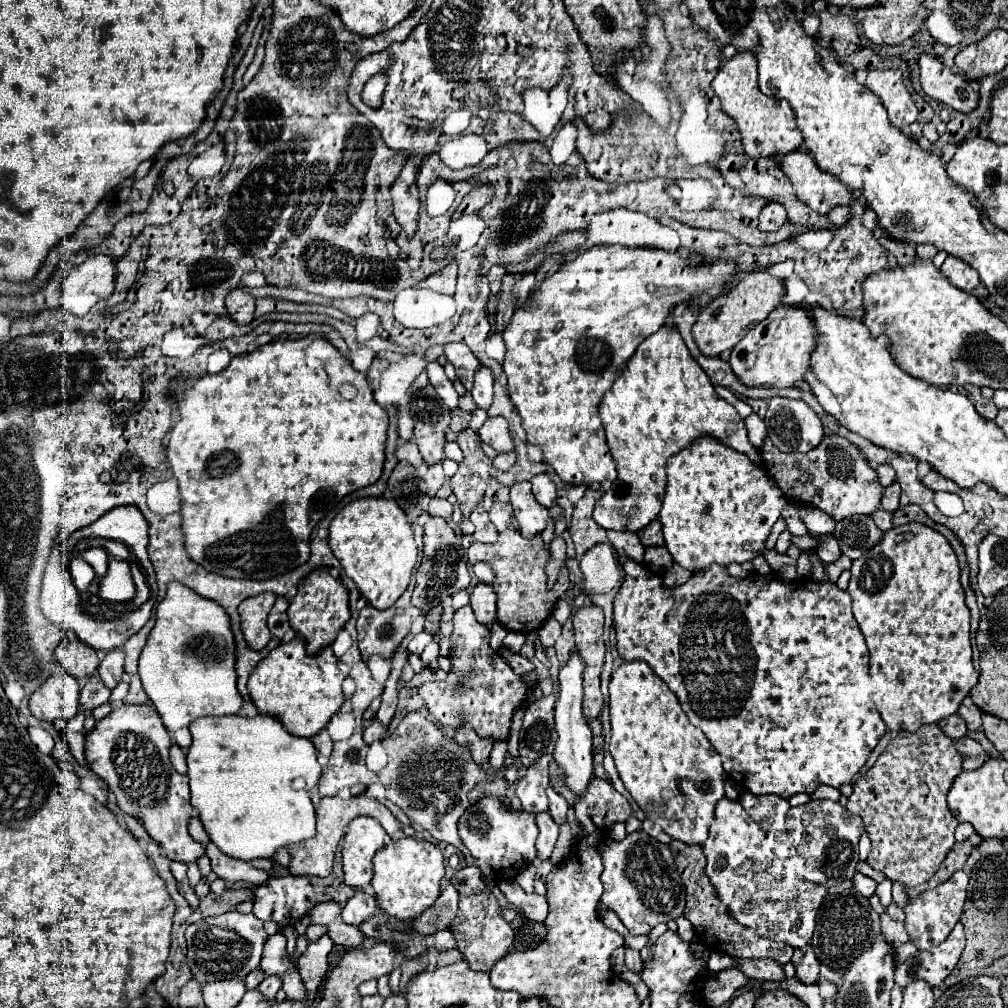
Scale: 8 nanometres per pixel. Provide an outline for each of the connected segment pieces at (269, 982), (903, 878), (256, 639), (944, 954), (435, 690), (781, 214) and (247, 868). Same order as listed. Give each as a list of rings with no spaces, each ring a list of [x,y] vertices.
[[[264,978],[258,986],[256,986],[256,990],[264,996],[264,998],[268,998],[268,1000],[272,1000],[274,996],[276,996],[276,992],[280,990],[280,978]]]
[[[924,724],[916,732],[900,732],[878,756],[876,764],[854,782],[854,792],[848,798],[850,802],[846,808],[862,818],[862,824],[872,840],[872,852],[866,862],[874,870],[884,872],[886,878],[902,882],[908,888],[934,876],[944,856],[954,846],[954,830],[958,822],[946,804],[946,794],[960,772],[962,758],[952,746],[952,738],[948,738],[936,724]]]
[[[264,592],[252,598],[246,598],[238,606],[238,614],[242,620],[242,632],[246,642],[254,650],[262,650],[270,642],[270,630],[268,630],[268,612],[274,606],[276,594]]]
[[[956,924],[942,944],[938,944],[932,950],[920,950],[916,956],[896,966],[896,982],[900,986],[906,986],[912,980],[926,980],[930,986],[938,986],[952,972],[962,950],[964,950],[964,928]]]
[[[470,606],[454,612],[454,630],[464,632],[464,648],[450,654],[452,668],[446,680],[426,682],[418,688],[418,696],[424,700],[430,716],[434,716],[444,728],[458,730],[462,724],[470,724],[480,738],[490,738],[494,742],[510,738],[512,716],[522,708],[536,688],[536,672],[518,676],[514,670],[490,648],[490,630],[480,624]]]
[[[770,202],[762,208],[758,220],[760,220],[758,228],[762,232],[776,232],[786,222],[786,210],[784,210],[784,206],[780,206],[776,202]]]
[[[212,842],[206,844],[206,854],[212,860],[212,870],[216,872],[216,876],[226,882],[264,884],[270,876],[270,872],[258,870],[250,862],[240,862],[238,858],[232,858],[232,856],[220,852],[220,848],[212,846]]]

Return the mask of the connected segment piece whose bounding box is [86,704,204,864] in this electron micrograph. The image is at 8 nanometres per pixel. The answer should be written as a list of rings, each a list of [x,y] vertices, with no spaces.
[[[116,704],[94,730],[86,734],[86,762],[114,792],[118,806],[142,820],[146,832],[176,862],[194,864],[204,856],[204,846],[188,834],[188,820],[194,814],[190,804],[188,776],[178,774],[168,760],[170,736],[156,708],[148,704]]]

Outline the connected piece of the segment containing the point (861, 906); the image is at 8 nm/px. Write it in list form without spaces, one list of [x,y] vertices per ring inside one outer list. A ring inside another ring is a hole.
[[[846,890],[842,894],[826,896],[818,916],[816,916],[816,928],[812,936],[812,948],[816,952],[816,958],[820,964],[832,968],[832,970],[844,970],[848,968],[848,962],[872,942],[872,938],[880,932],[880,916],[870,908],[868,898],[854,894],[854,890]]]

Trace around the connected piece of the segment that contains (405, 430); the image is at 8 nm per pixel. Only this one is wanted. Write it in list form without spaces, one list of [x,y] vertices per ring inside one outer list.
[[[398,408],[398,434],[402,440],[412,440],[412,416],[406,408]]]

